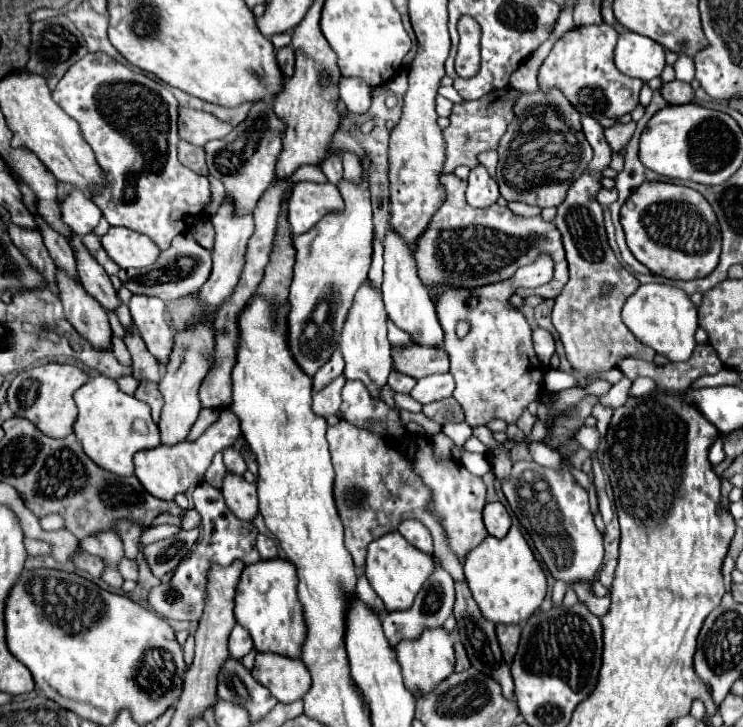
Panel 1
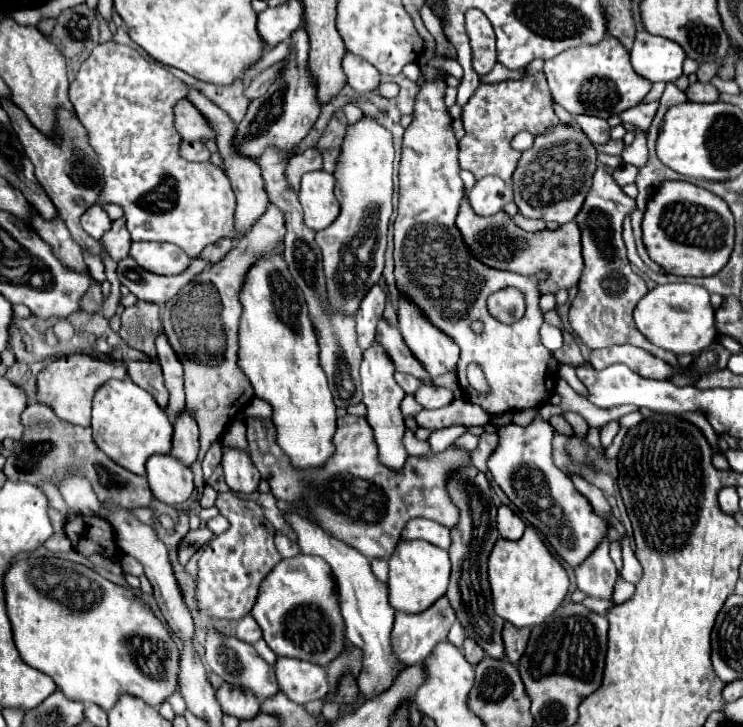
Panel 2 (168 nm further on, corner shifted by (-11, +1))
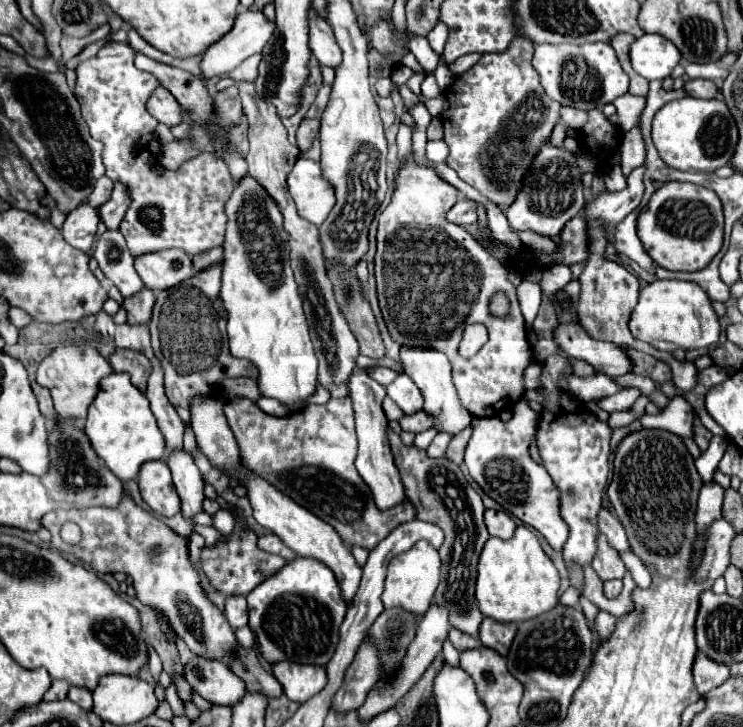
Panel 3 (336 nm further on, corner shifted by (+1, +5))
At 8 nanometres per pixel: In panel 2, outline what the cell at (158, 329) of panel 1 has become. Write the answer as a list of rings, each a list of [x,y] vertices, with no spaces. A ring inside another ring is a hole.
[[[164,330],[156,338],[156,350],[158,350],[158,362],[164,372],[166,388],[170,392],[170,404],[168,404],[166,412],[170,416],[170,420],[174,420],[174,416],[180,414],[184,408],[184,368],[180,364],[178,354],[170,346]]]

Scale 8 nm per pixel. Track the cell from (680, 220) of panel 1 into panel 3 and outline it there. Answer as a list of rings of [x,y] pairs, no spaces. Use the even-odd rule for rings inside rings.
[[[668,182],[654,192],[648,206],[640,212],[638,236],[658,266],[680,272],[702,270],[722,248],[722,202],[708,188],[686,182]]]

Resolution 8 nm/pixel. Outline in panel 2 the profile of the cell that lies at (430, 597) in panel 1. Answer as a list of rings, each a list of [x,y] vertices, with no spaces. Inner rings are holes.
[[[440,596],[428,610],[414,616],[396,612],[396,622],[392,630],[392,646],[396,650],[396,656],[406,664],[420,664],[438,642],[446,640],[446,634],[454,622],[456,622],[456,612],[450,606],[450,600],[446,596]]]

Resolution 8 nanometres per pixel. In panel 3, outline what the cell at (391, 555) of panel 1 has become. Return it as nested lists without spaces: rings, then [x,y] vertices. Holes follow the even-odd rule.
[[[420,540],[420,542],[416,542],[414,548],[410,548],[408,552],[398,554],[388,564],[382,602],[384,602],[384,606],[400,606],[404,610],[412,610],[414,614],[424,614],[432,604],[438,582],[440,582],[440,556],[438,556],[438,550],[432,548],[430,542]]]

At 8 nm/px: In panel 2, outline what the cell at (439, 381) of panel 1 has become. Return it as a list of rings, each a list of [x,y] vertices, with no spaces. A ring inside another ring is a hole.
[[[422,386],[414,398],[424,406],[424,408],[442,408],[454,400],[454,392],[444,388],[444,386]]]

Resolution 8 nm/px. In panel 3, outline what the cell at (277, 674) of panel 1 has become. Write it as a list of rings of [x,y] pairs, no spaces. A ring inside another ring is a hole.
[[[278,662],[272,666],[272,672],[282,684],[288,700],[298,704],[304,704],[306,700],[316,696],[328,682],[324,666]]]

